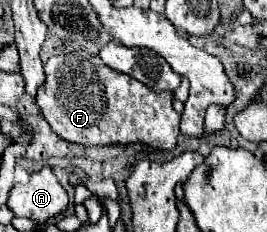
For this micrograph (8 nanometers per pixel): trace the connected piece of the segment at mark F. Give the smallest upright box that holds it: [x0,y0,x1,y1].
[35,55,181,149]

